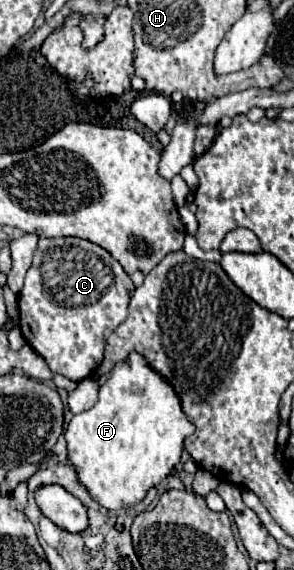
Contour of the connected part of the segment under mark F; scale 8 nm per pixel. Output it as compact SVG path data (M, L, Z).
M131 353L127 361L115 365L107 383L99 387L99 401L91 409L75 415L67 425L67 455L77 471L77 481L89 491L93 501L115 511L143 501L145 493L171 473L181 459L183 441L193 429L195 425L187 421L173 387L169 387L169 383L165 383L165 379L155 373L139 353Z

